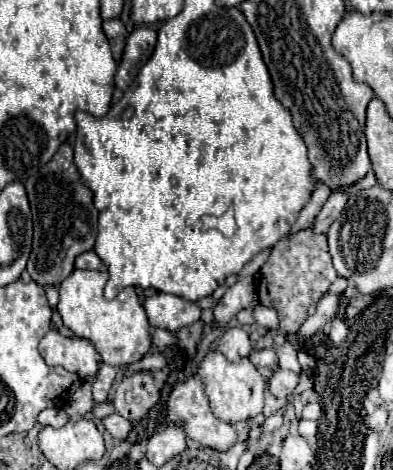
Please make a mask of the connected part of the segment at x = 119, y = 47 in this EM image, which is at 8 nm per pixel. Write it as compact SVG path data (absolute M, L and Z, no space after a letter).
M104 20L104 34L108 36L108 42L112 46L112 54L114 60L120 62L122 52L124 52L124 44L126 44L126 28L120 20Z

